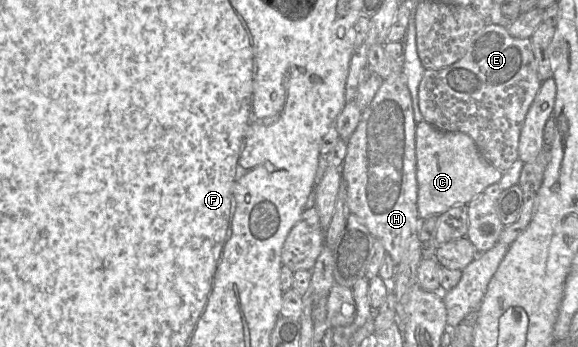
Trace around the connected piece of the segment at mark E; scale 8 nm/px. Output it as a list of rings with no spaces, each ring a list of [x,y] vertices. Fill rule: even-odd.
[[[488,23],[475,36],[467,53],[460,60],[442,69],[425,70],[418,91],[419,109],[424,121],[435,128],[468,134],[482,156],[501,172],[505,172],[519,158],[521,129],[541,84],[531,40],[514,38],[506,27]]]

